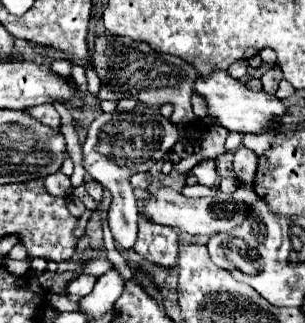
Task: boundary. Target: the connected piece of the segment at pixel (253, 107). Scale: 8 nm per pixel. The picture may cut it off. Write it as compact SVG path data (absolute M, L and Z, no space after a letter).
M223 70L213 72L211 78L207 80L199 78L195 82L195 92L205 96L209 106L209 116L215 116L221 126L239 134L247 134L247 132L261 134L261 130L269 130L269 126L273 126L273 118L285 118L285 110L287 110L287 104L277 96L271 96L267 92L251 92L245 88L241 80L231 78Z

